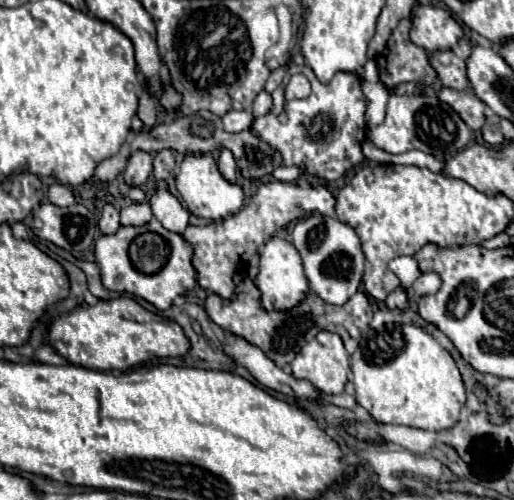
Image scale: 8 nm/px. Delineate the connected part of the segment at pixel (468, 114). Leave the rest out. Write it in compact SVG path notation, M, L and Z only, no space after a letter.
M442 88L438 92L438 98L452 106L460 118L470 126L470 130L482 130L486 116L484 116L484 102L478 100L470 90L452 90L452 88Z

